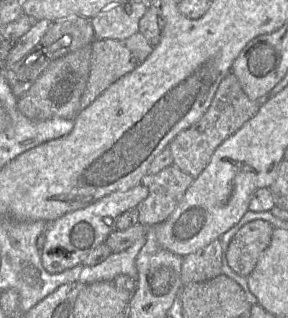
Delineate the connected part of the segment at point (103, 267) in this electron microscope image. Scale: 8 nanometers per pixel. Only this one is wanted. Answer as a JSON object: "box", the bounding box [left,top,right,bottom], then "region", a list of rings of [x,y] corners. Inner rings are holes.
{"box":[79,237,145,283],"region":[[[145,237],[138,238],[130,247],[118,253],[111,253],[103,262],[95,266],[85,266],[79,281],[92,283],[96,281],[113,281],[118,275],[125,274],[136,280],[136,258],[145,244]]]}

